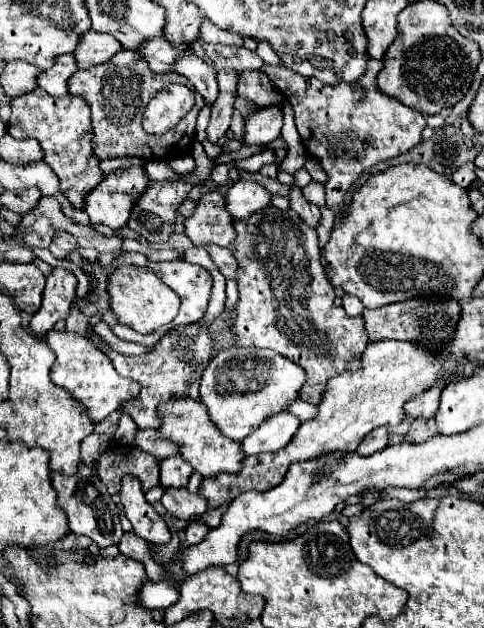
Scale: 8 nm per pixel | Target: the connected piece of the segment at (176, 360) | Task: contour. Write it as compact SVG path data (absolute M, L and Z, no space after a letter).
M201 321L191 323L191 325L181 325L179 329L169 331L165 335L165 341L159 341L149 353L139 355L139 357L119 355L111 347L103 345L99 339L95 339L95 343L113 361L115 371L119 375L131 377L141 385L141 393L133 401L129 401L127 407L121 407L121 411L127 413L139 429L159 429L161 417L157 415L157 407L161 403L167 403L167 401L175 399L175 397L187 397L191 383L195 379L199 379L203 369L215 357L213 353L217 351L217 343L211 337L209 325L203 325Z

